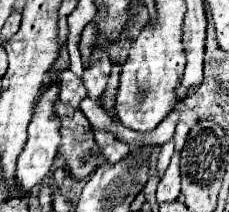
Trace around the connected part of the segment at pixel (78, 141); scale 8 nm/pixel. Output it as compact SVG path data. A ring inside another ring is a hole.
M56 101L56 113L62 119L62 145L58 155L66 161L68 171L76 179L88 177L94 167L100 165L100 153L94 141L94 131L90 121L80 109Z

